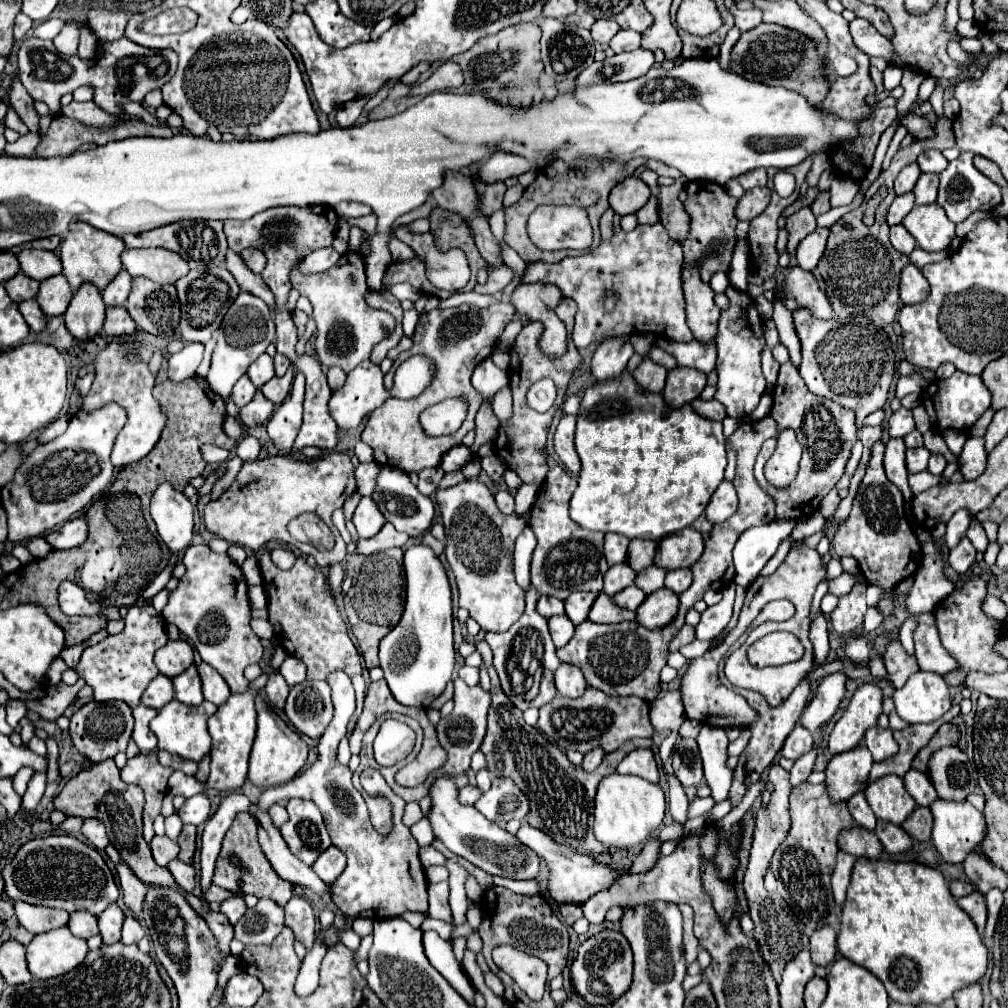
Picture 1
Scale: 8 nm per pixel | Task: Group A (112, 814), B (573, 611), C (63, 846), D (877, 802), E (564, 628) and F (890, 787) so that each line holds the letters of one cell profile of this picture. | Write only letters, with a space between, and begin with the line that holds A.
A
B
C
D F
E

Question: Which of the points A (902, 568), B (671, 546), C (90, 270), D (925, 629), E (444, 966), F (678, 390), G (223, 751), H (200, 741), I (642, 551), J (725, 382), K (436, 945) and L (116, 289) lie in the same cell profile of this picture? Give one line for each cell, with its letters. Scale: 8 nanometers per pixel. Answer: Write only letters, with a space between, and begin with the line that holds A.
A
B
C
D
E K
F
G
H
I
J
L

